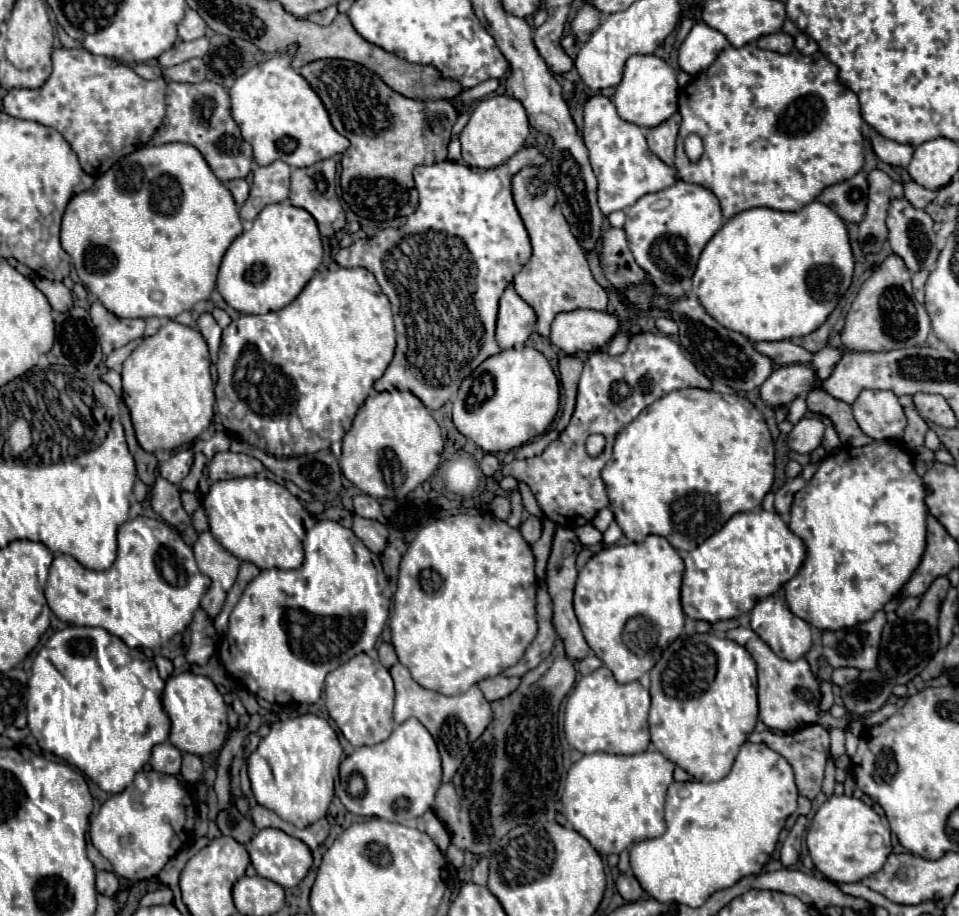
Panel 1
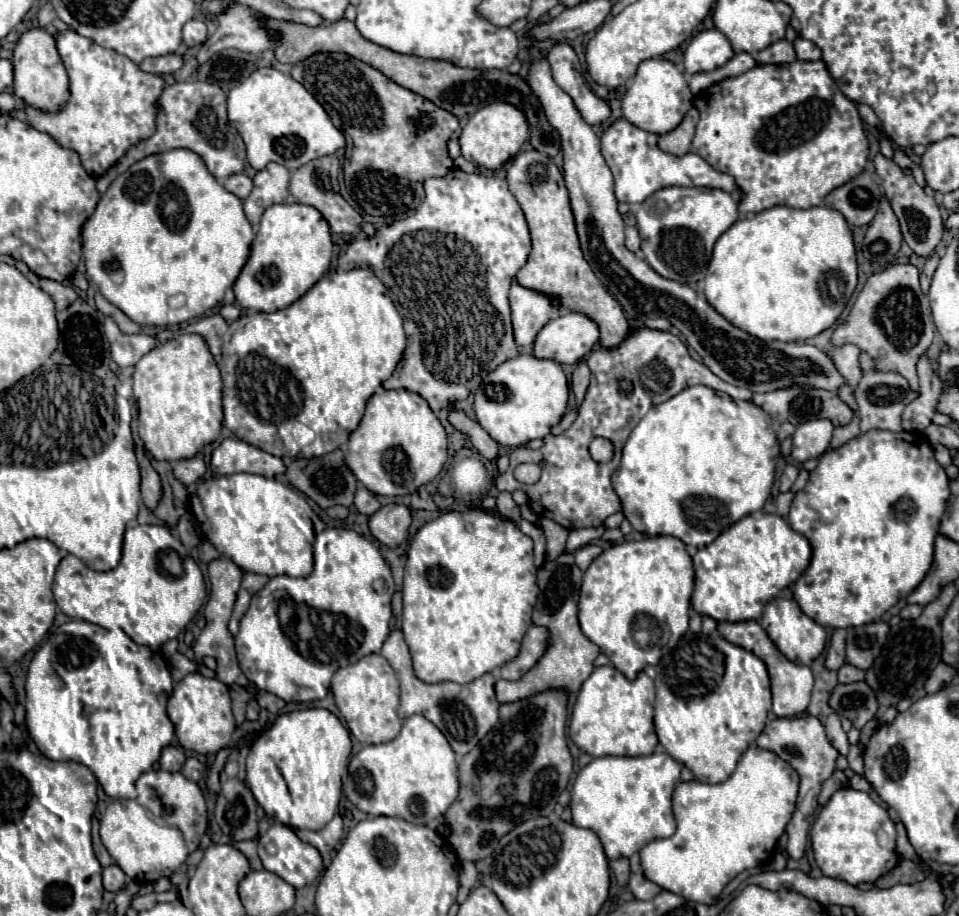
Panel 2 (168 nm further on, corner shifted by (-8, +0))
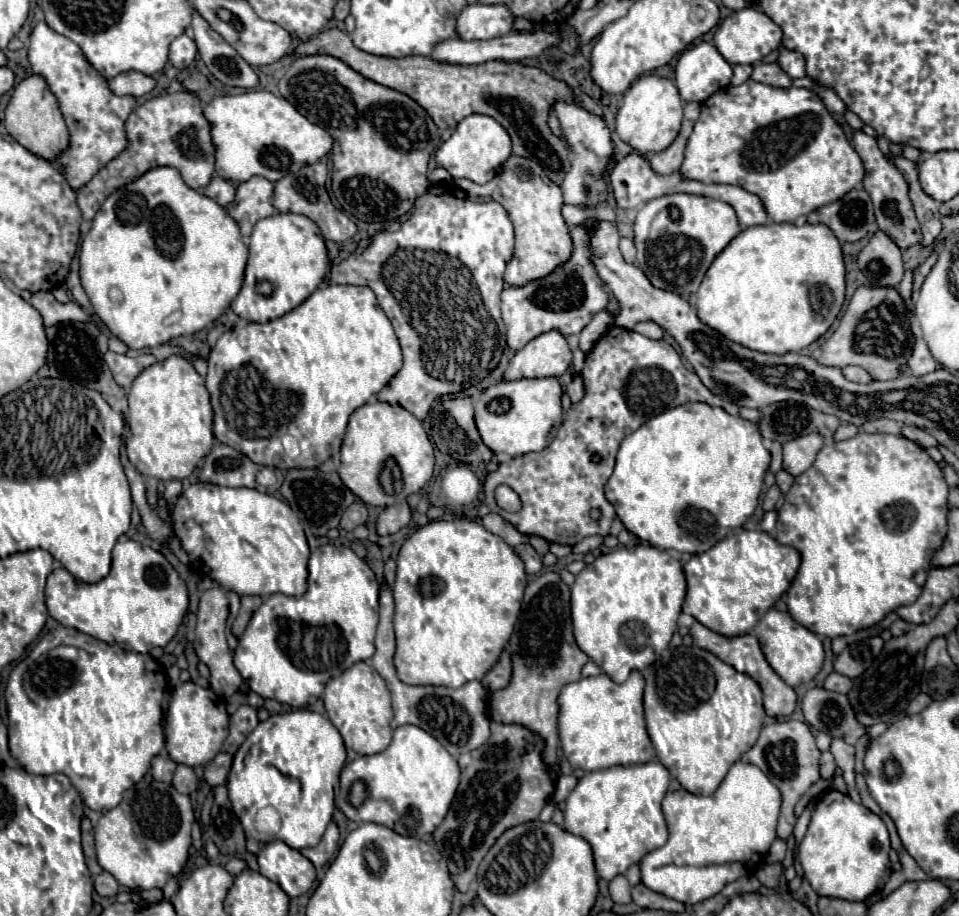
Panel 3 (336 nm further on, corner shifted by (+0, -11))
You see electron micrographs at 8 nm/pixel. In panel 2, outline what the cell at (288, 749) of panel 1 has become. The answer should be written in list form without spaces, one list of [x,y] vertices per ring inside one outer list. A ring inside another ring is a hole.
[[[301,709],[281,713],[249,747],[245,785],[257,799],[259,807],[271,821],[279,821],[293,829],[323,829],[333,815],[341,799],[341,775],[347,771],[351,755],[351,735],[345,725],[327,709]]]

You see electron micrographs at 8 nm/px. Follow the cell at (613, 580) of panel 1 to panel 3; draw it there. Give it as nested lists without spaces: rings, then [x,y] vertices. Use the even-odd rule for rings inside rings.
[[[653,546],[619,548],[601,554],[593,564],[585,566],[571,586],[571,620],[579,648],[617,684],[623,684],[633,670],[645,670],[653,664],[655,654],[669,646],[677,630],[677,618],[685,600],[685,574],[679,560],[667,550]]]

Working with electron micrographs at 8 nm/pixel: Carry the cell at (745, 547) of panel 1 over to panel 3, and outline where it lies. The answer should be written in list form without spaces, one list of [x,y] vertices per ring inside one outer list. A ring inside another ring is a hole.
[[[737,528],[709,552],[693,556],[685,564],[687,598],[683,602],[683,612],[717,634],[747,634],[789,590],[799,564],[801,556],[793,546],[783,546],[761,530]]]

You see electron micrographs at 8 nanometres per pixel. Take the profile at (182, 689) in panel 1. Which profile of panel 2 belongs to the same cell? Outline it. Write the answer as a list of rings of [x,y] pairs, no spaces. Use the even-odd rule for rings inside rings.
[[[191,673],[175,685],[169,697],[167,715],[175,725],[175,735],[181,747],[187,751],[195,751],[199,755],[217,753],[219,749],[227,747],[235,731],[229,687],[217,679],[207,679],[199,673]]]

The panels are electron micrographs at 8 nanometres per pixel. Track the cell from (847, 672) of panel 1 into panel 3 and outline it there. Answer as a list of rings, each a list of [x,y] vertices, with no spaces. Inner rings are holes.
[[[831,672],[825,680],[825,690],[833,690],[833,692],[839,692],[839,694],[847,694],[851,690],[853,682],[847,678],[847,676],[841,676],[837,672]]]

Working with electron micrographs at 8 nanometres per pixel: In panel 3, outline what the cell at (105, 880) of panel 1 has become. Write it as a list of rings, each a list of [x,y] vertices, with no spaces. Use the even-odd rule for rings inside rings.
[[[101,872],[99,876],[95,876],[95,882],[93,882],[93,884],[95,884],[97,894],[103,896],[103,898],[111,898],[111,896],[115,896],[117,890],[119,890],[117,880],[115,880],[109,872]]]

